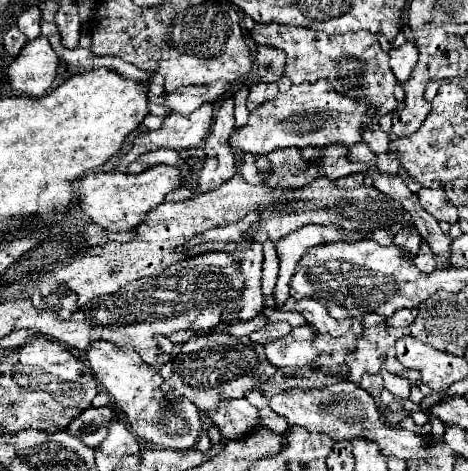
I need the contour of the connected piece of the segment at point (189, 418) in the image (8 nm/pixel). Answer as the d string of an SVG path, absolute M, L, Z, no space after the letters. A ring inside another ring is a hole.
M102 340L102 342L92 342L90 348L84 352L84 356L94 372L96 382L110 394L116 410L124 414L124 420L140 438L172 450L188 450L198 442L198 436L204 428L196 412L196 406L188 400L184 406L170 406L170 402L164 400L160 390L162 376L158 374L158 370L150 368L138 356L136 350L118 348Z

